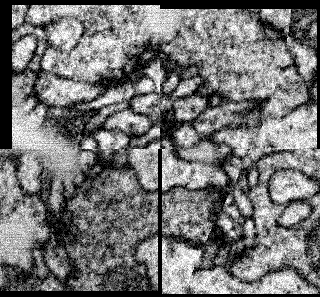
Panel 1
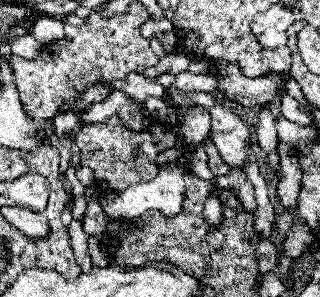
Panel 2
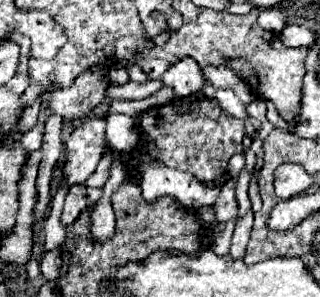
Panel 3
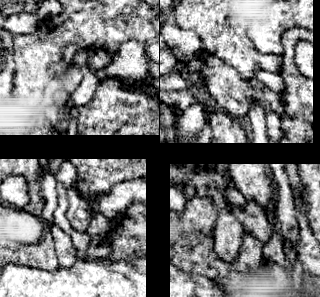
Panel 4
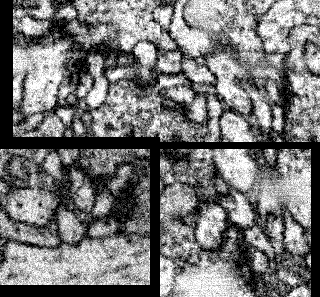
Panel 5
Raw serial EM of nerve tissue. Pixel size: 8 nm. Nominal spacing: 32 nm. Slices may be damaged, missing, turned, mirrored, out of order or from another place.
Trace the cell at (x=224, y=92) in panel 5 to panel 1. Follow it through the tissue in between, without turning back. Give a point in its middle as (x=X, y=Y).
(x=52, y=91)

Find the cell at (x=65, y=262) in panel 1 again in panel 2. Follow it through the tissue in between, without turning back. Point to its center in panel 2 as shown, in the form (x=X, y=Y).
(x=267, y=253)

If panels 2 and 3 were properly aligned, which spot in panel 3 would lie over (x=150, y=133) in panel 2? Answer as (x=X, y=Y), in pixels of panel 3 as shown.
(x=171, y=121)

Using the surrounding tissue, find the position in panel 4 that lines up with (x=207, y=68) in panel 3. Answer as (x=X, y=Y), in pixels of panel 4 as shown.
(x=111, y=54)

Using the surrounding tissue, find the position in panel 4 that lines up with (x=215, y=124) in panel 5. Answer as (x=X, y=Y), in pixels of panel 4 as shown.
(x=208, y=125)

